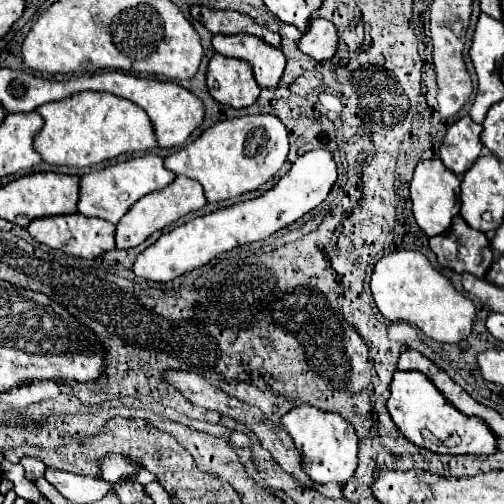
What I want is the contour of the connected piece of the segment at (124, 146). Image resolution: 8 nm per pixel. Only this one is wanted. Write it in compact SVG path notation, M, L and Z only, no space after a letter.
M73 94L73 98L49 102L37 108L37 112L45 118L45 126L35 138L35 148L47 164L89 168L121 154L157 148L157 136L149 116L139 106L113 94Z

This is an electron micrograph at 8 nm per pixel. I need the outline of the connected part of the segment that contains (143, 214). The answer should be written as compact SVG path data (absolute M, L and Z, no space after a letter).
M177 176L167 188L159 190L159 192L151 192L147 196L143 196L141 200L137 200L131 210L121 218L121 222L117 224L117 232L115 232L115 242L117 248L125 250L125 248L135 248L139 246L143 240L147 240L153 232L163 230L165 226L173 224L175 220L179 220L181 216L201 210L207 204L205 194L203 194L203 186L191 178L185 176Z

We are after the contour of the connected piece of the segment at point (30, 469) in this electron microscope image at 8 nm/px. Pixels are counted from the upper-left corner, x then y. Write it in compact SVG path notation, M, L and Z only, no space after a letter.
M21 458L21 464L23 464L23 468L25 468L25 478L27 480L37 480L39 476L43 476L43 472L45 472L45 464L41 462L41 460L35 460L35 458Z

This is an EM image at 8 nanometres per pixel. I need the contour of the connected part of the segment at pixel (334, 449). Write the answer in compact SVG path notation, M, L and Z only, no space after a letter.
M295 406L281 418L283 428L293 438L295 448L301 454L301 468L317 484L345 484L357 468L357 436L353 426L339 414L325 412L313 406Z

